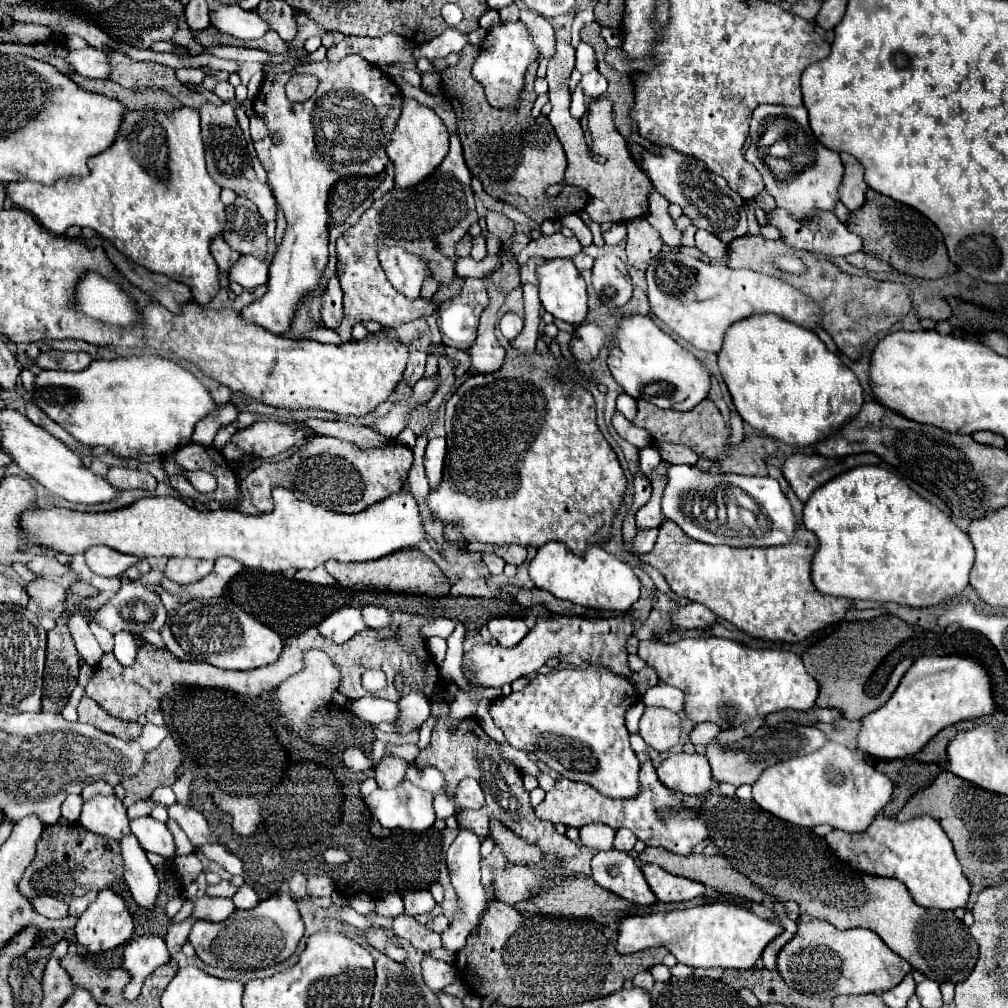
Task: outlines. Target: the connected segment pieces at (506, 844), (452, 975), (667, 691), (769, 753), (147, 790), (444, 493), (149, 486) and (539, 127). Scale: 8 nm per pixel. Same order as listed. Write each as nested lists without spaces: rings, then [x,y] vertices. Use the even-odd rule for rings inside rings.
[[[499,820],[491,822],[491,838],[495,840],[497,846],[501,846],[505,858],[515,864],[535,866],[543,860],[543,852],[539,850],[537,844],[529,844],[523,838],[515,836],[515,832],[511,832],[503,824],[499,824]]]
[[[425,954],[421,966],[423,966],[423,980],[433,992],[443,990],[447,984],[457,980],[457,970],[451,964],[443,960],[435,960],[429,954]]]
[[[657,684],[643,694],[643,702],[645,702],[645,706],[663,706],[673,712],[681,712],[683,710],[683,692],[679,688],[667,686],[667,684]]]
[[[783,722],[783,730],[763,726],[755,734],[743,738],[741,742],[737,742],[735,746],[731,746],[727,750],[713,740],[711,744],[707,744],[707,754],[705,756],[711,764],[715,782],[729,782],[733,786],[741,786],[741,784],[755,784],[755,780],[763,774],[765,768],[769,768],[777,762],[789,760],[793,756],[815,752],[825,742],[827,742],[827,736],[815,726],[797,726],[797,724],[789,724],[789,722],[785,724]]]
[[[168,734],[155,750],[147,754],[143,770],[133,778],[123,780],[123,786],[127,790],[127,798],[123,800],[123,804],[129,808],[139,800],[147,800],[157,786],[171,786],[177,780],[175,770],[179,764],[181,750],[177,748],[174,738]]]
[[[523,356],[505,360],[497,372],[473,374],[455,390],[455,394],[447,400],[445,430],[447,430],[447,458],[445,458],[443,482],[439,484],[437,490],[429,492],[427,506],[431,512],[435,512],[441,518],[443,524],[449,524],[449,522],[455,524],[467,542],[485,542],[485,544],[499,544],[499,546],[525,544],[525,546],[539,548],[545,542],[557,540],[557,542],[565,542],[577,556],[583,556],[583,552],[589,546],[601,546],[609,542],[613,518],[619,512],[623,504],[623,496],[627,492],[627,478],[617,460],[617,454],[611,450],[609,442],[597,428],[593,396],[581,384],[571,384],[571,382],[561,384],[547,370],[537,370],[531,364],[527,364]]]
[[[109,468],[107,482],[113,484],[117,490],[129,490],[129,488],[143,488],[143,490],[155,490],[157,480],[149,472],[133,470],[133,468]]]
[[[465,46],[461,60],[455,66],[447,68],[441,76],[441,90],[451,102],[453,112],[457,116],[457,134],[463,144],[463,156],[469,172],[481,180],[483,190],[491,198],[515,206],[519,212],[527,214],[537,224],[541,224],[545,218],[561,220],[565,214],[581,212],[589,202],[585,190],[577,186],[563,186],[561,194],[555,198],[549,198],[545,194],[551,184],[559,184],[563,180],[567,160],[547,116],[531,116],[531,108],[537,100],[537,94],[533,90],[537,62],[527,68],[519,110],[507,112],[491,108],[485,100],[483,86],[473,78],[471,66],[475,64],[478,56],[479,46]]]

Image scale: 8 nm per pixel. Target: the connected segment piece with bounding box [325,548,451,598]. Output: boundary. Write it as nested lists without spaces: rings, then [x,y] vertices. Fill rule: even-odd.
[[[413,548],[413,552],[395,552],[395,556],[385,556],[383,560],[373,560],[373,562],[327,562],[325,564],[327,572],[347,588],[353,586],[367,586],[367,588],[377,588],[377,590],[389,590],[389,592],[405,592],[405,594],[427,594],[427,596],[447,596],[449,594],[449,580],[441,572],[441,568],[427,558],[421,550]]]

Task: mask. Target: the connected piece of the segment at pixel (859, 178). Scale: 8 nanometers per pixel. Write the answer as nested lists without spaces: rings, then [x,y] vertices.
[[[841,154],[841,162],[845,168],[845,174],[843,174],[843,186],[839,186],[839,200],[849,210],[861,208],[865,202],[865,190],[867,190],[867,184],[863,180],[863,166],[851,154]]]

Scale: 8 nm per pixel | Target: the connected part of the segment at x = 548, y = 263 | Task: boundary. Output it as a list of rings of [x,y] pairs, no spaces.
[[[569,258],[545,260],[537,266],[543,308],[557,320],[581,324],[587,314],[587,286]]]

